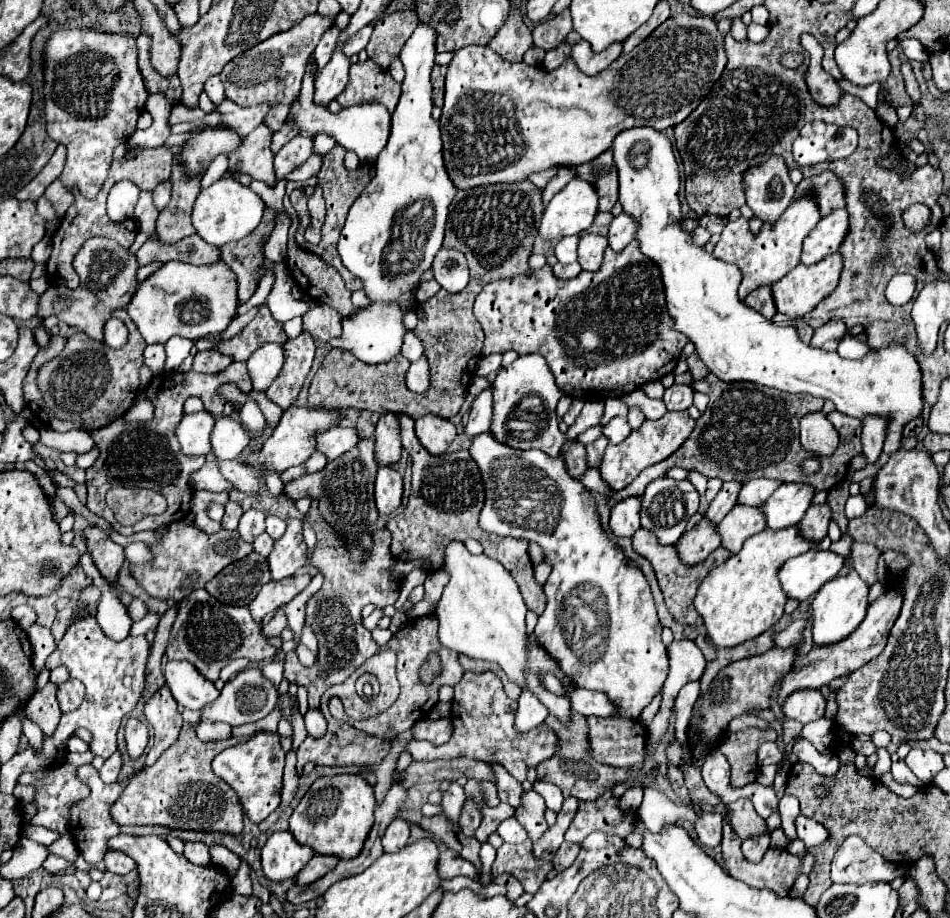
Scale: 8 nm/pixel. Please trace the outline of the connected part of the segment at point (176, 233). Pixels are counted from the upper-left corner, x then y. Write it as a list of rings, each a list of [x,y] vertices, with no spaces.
[[[173,165],[171,173],[171,201],[169,205],[159,213],[157,219],[157,235],[163,245],[175,245],[183,237],[195,233],[191,225],[191,209],[199,195],[199,177],[191,177],[183,165]]]

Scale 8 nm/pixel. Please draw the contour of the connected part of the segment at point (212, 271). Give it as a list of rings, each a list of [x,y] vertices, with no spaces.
[[[167,261],[147,281],[139,285],[135,297],[125,307],[139,333],[151,343],[165,343],[173,335],[187,337],[191,341],[227,329],[237,313],[237,277],[221,261],[209,267],[197,267],[181,261]]]

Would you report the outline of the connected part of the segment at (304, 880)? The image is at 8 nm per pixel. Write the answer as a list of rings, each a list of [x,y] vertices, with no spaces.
[[[315,855],[297,875],[297,885],[309,885],[317,879],[321,879],[323,875],[327,875],[335,865],[337,865],[339,857],[331,857],[331,855]]]

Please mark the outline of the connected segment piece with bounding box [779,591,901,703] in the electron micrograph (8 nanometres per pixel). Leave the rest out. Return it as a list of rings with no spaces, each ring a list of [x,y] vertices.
[[[885,591],[879,599],[875,599],[869,605],[863,625],[859,625],[859,629],[855,629],[855,633],[851,633],[847,641],[839,641],[839,645],[829,645],[829,647],[813,647],[803,659],[797,657],[793,663],[793,669],[783,679],[783,685],[779,691],[779,703],[783,703],[783,699],[797,689],[821,689],[823,685],[831,683],[835,677],[847,671],[855,671],[867,661],[871,661],[873,657],[877,657],[887,643],[887,635],[899,615],[899,609],[901,609],[901,595],[897,591]]]

